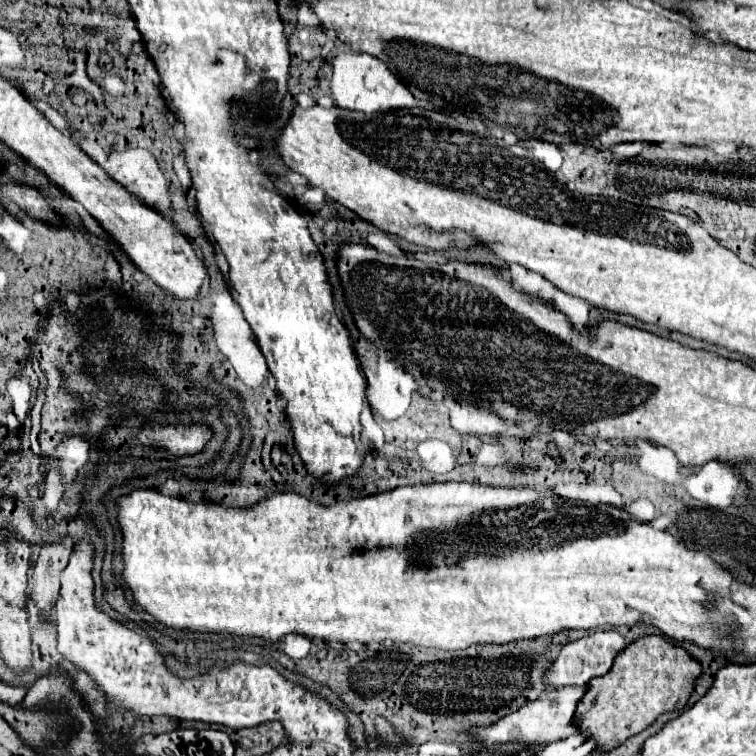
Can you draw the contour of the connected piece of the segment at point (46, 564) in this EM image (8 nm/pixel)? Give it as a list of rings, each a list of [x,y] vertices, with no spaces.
[[[70,537],[63,539],[61,544],[45,546],[41,556],[37,558],[33,570],[35,582],[35,606],[37,612],[43,616],[43,622],[49,624],[53,620],[53,606],[57,604],[59,590],[61,590],[61,572],[69,562],[73,552],[73,540]]]

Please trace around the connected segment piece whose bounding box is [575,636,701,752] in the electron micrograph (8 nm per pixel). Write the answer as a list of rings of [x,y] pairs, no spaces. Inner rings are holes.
[[[657,636],[639,638],[615,658],[605,676],[593,678],[587,684],[587,692],[579,700],[575,712],[579,718],[577,728],[587,738],[595,740],[597,750],[609,752],[627,738],[649,728],[661,714],[683,710],[699,672],[699,664],[689,658],[683,648],[675,648]],[[623,678],[629,686],[623,686]]]

